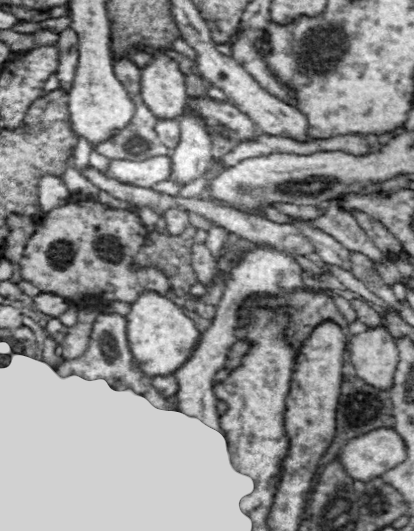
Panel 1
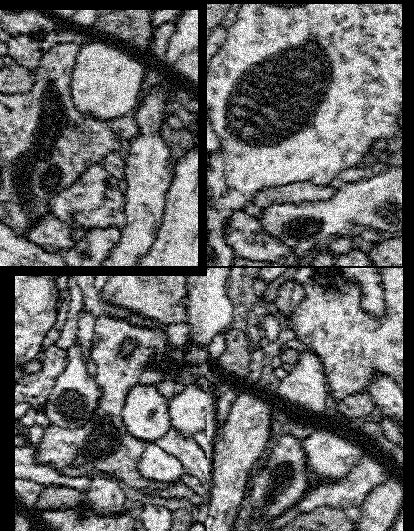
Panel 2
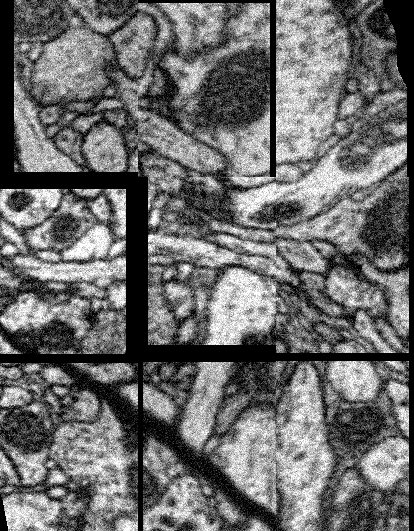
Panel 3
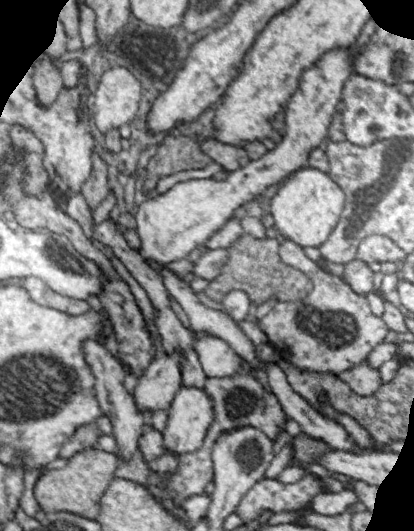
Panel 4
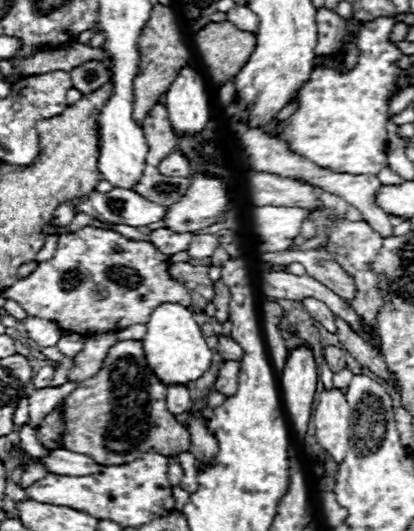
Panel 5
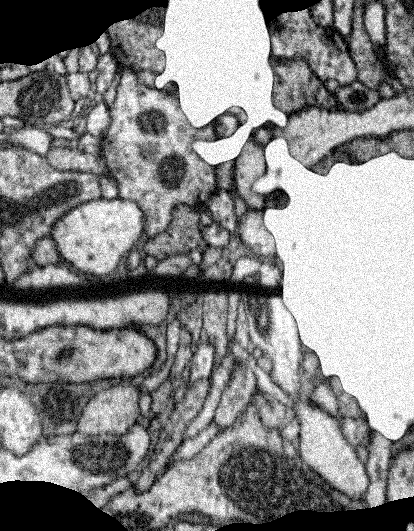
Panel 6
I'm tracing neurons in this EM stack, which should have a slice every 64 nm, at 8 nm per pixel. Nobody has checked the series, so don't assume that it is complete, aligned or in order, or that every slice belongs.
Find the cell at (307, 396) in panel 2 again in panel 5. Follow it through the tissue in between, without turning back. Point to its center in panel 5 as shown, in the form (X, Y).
(333, 413)

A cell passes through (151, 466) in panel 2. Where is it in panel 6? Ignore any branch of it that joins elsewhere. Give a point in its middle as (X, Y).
(249, 172)

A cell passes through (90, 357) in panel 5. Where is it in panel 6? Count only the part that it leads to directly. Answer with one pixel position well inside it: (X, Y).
(69, 160)

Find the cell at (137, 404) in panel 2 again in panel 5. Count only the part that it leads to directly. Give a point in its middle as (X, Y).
(187, 99)

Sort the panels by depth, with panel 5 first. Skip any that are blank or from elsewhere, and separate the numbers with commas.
5, 6, 1, 3, 4, 2

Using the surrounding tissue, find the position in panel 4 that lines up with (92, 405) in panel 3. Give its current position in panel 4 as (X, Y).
(370, 245)

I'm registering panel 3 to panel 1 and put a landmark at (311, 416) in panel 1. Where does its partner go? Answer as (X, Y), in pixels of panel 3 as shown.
(304, 456)

